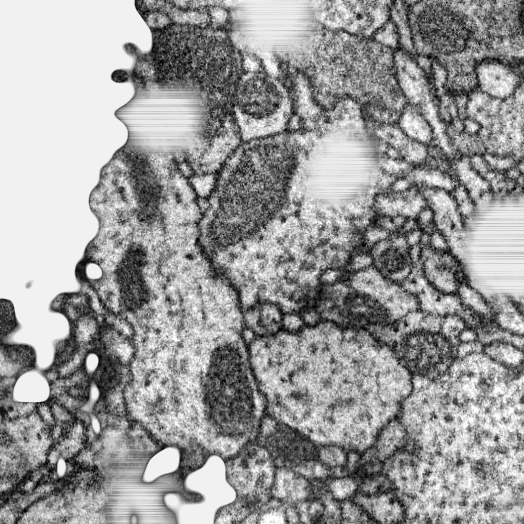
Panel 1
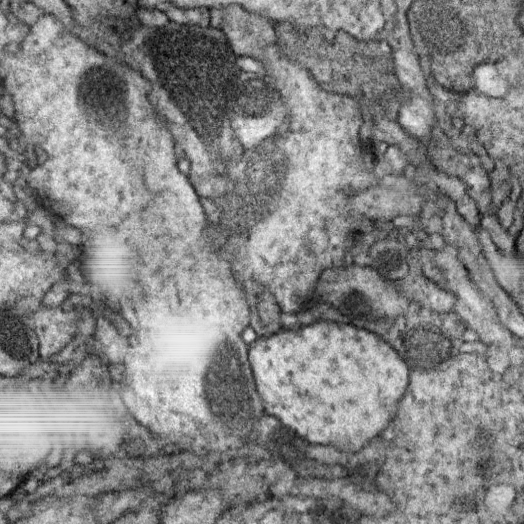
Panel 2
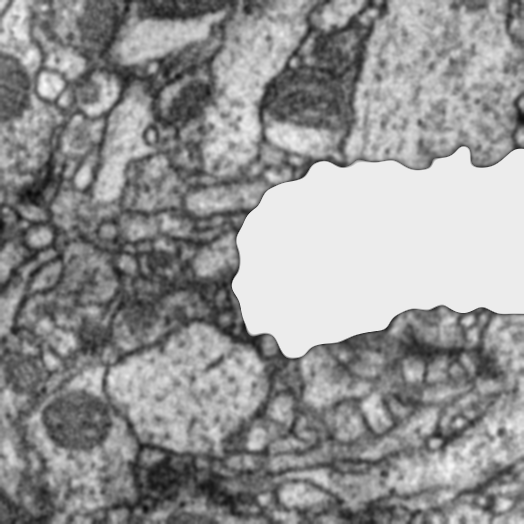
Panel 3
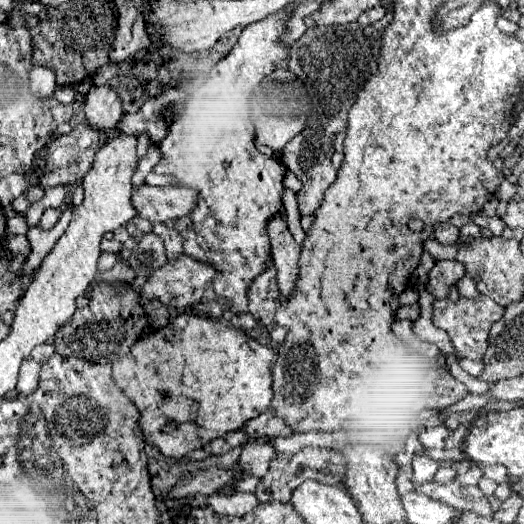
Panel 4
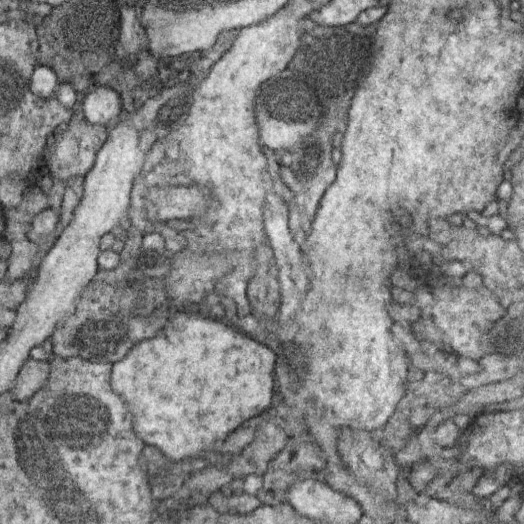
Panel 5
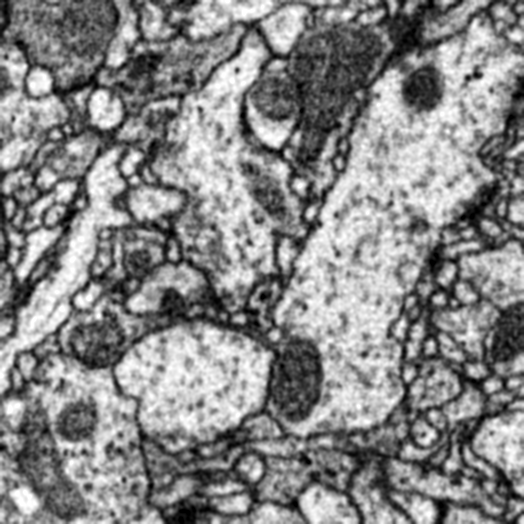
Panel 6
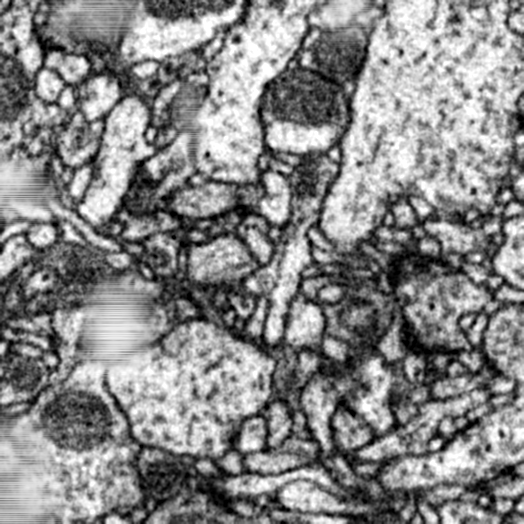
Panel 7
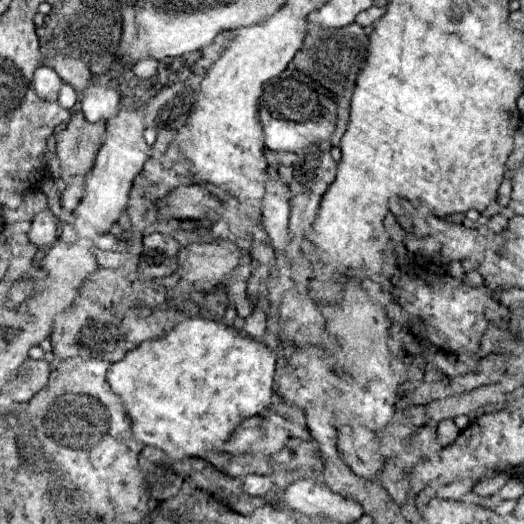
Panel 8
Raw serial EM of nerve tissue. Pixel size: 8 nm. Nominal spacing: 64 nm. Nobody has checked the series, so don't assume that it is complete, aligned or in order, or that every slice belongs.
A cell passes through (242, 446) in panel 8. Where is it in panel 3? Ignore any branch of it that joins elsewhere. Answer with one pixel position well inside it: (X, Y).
(263, 432)

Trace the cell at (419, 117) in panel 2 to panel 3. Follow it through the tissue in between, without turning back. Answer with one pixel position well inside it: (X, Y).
(96, 94)

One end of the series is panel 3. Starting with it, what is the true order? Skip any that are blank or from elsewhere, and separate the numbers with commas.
3, 7, 8, 5, 4, 6, 2, 1

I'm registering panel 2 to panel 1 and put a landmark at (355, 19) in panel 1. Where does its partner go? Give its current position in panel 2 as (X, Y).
(355, 19)

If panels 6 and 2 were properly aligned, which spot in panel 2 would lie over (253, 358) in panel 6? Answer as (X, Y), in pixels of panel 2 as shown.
(270, 358)

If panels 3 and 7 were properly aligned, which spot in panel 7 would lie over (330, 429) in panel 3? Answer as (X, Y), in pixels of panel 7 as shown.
(330, 429)

